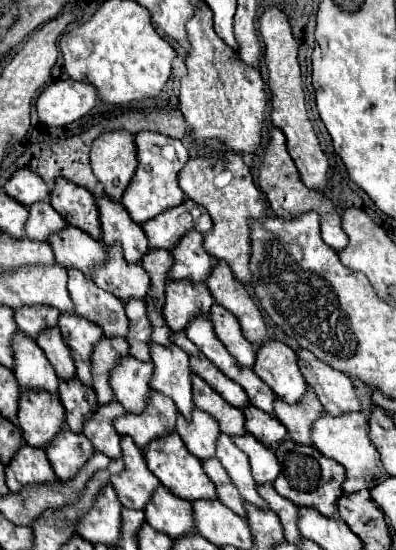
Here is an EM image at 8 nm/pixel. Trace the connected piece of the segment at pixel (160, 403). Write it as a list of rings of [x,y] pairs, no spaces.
[[[152,390],[142,414],[124,414],[116,418],[112,426],[118,434],[130,434],[134,444],[144,450],[150,440],[174,430],[176,412],[178,410],[168,396]]]

